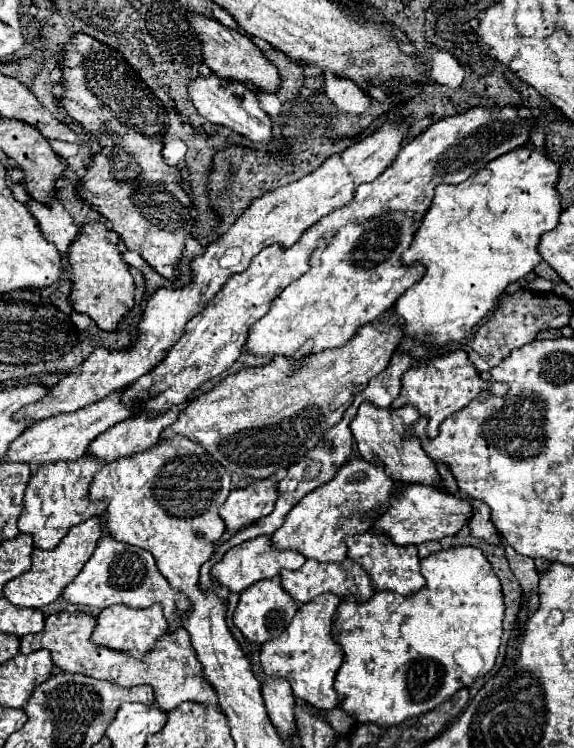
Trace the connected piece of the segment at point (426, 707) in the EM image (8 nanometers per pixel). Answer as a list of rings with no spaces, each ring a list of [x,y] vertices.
[[[455,547],[437,551],[420,559],[425,577],[425,587],[411,597],[403,597],[391,591],[377,591],[367,603],[355,603],[355,599],[343,599],[333,619],[333,639],[345,653],[343,665],[335,677],[335,691],[343,693],[339,709],[349,713],[355,723],[375,723],[383,729],[403,723],[405,719],[419,717],[445,703],[459,689],[469,687],[475,677],[465,673],[455,663],[455,653],[461,647],[475,647],[483,659],[483,667],[477,677],[487,675],[501,645],[501,621],[503,621],[503,593],[497,575],[489,561],[477,547]]]

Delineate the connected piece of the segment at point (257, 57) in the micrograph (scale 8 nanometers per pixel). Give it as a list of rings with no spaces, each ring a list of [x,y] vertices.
[[[189,15],[189,19],[191,19],[195,33],[199,35],[201,43],[203,43],[205,65],[215,75],[225,77],[225,79],[235,79],[241,83],[251,83],[261,93],[275,93],[279,89],[279,85],[281,85],[279,69],[275,65],[271,65],[271,61],[263,55],[263,51],[247,35],[243,35],[235,29],[223,27],[221,23],[217,23],[215,19],[207,19],[205,15]]]

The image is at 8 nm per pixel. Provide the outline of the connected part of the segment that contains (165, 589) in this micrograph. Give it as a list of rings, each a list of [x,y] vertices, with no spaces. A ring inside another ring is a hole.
[[[103,537],[97,543],[93,555],[83,565],[81,573],[61,593],[61,597],[67,603],[95,607],[95,609],[105,609],[115,603],[121,603],[133,609],[147,609],[151,605],[161,605],[171,631],[177,631],[177,627],[181,627],[183,619],[187,617],[187,613],[181,615],[177,609],[177,595],[179,591],[175,591],[167,583],[167,579],[159,573],[155,557],[149,551],[139,549],[135,545],[119,543],[113,537]]]

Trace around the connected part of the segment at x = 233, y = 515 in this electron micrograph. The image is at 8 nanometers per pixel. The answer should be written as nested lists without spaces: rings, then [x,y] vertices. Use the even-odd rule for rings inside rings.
[[[277,477],[255,481],[245,489],[233,489],[219,507],[227,531],[241,531],[273,511],[277,499]]]

